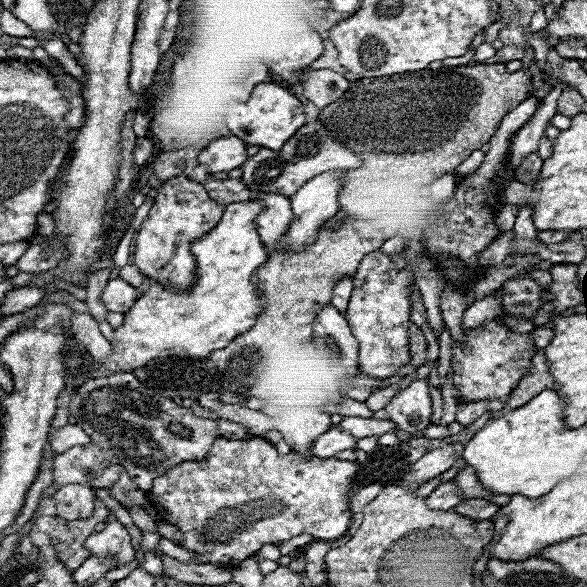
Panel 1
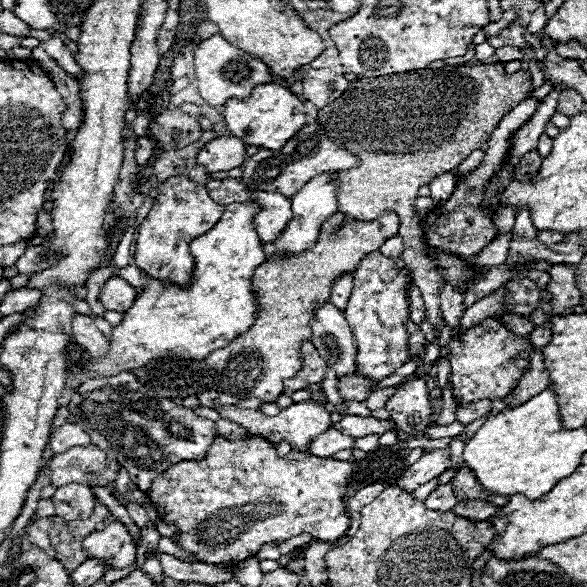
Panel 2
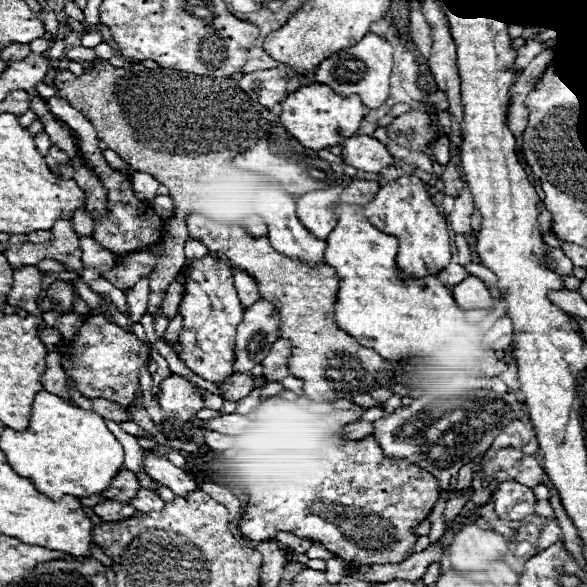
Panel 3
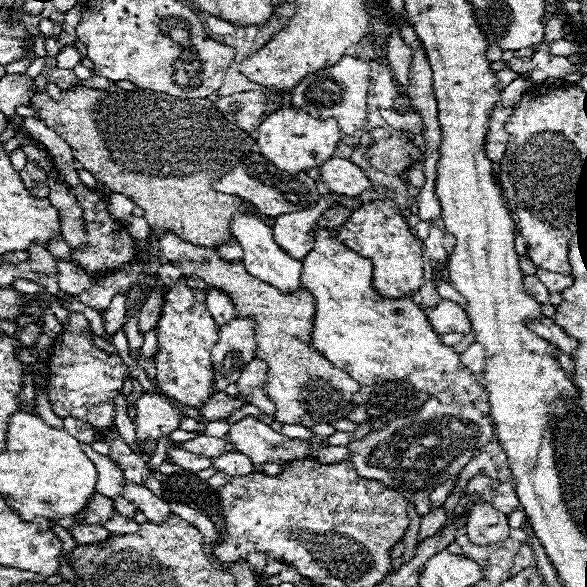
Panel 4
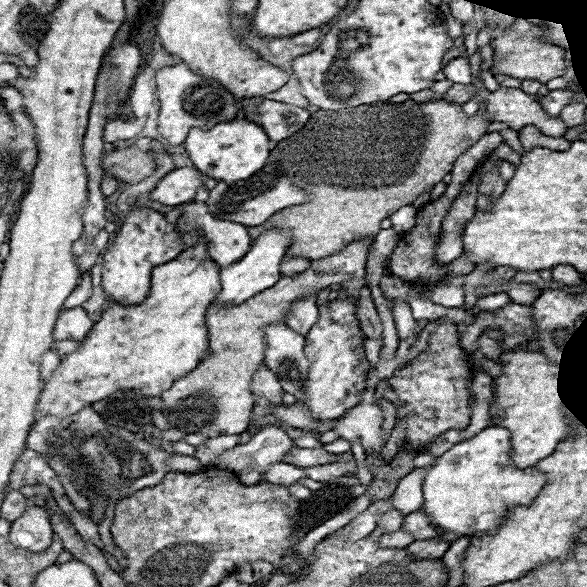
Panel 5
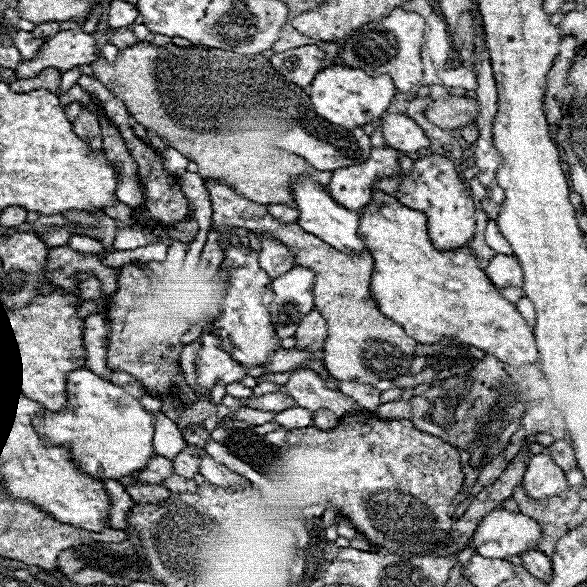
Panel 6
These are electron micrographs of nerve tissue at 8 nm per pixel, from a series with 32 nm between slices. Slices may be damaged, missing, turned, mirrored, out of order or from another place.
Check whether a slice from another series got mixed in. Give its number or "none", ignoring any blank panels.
none

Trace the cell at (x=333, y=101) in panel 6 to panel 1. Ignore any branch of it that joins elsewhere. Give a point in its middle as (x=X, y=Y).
(x=273, y=114)

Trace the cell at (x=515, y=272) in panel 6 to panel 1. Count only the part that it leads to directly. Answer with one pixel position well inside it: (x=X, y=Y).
(x=118, y=296)

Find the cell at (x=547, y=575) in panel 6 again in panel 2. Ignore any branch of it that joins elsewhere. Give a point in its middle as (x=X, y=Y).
(x=90, y=570)

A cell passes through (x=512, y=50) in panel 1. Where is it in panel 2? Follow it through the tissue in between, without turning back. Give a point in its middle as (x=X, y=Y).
(x=507, y=54)

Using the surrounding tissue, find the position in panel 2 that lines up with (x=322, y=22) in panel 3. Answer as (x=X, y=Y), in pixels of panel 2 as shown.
(x=264, y=22)

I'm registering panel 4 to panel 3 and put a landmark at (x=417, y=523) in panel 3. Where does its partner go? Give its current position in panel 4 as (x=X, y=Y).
(x=388, y=547)

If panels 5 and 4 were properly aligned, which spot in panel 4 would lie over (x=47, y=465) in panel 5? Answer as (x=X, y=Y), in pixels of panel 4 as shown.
(x=473, y=458)

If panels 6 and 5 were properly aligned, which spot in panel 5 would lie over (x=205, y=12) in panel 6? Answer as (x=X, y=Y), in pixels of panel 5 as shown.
(x=375, y=68)

